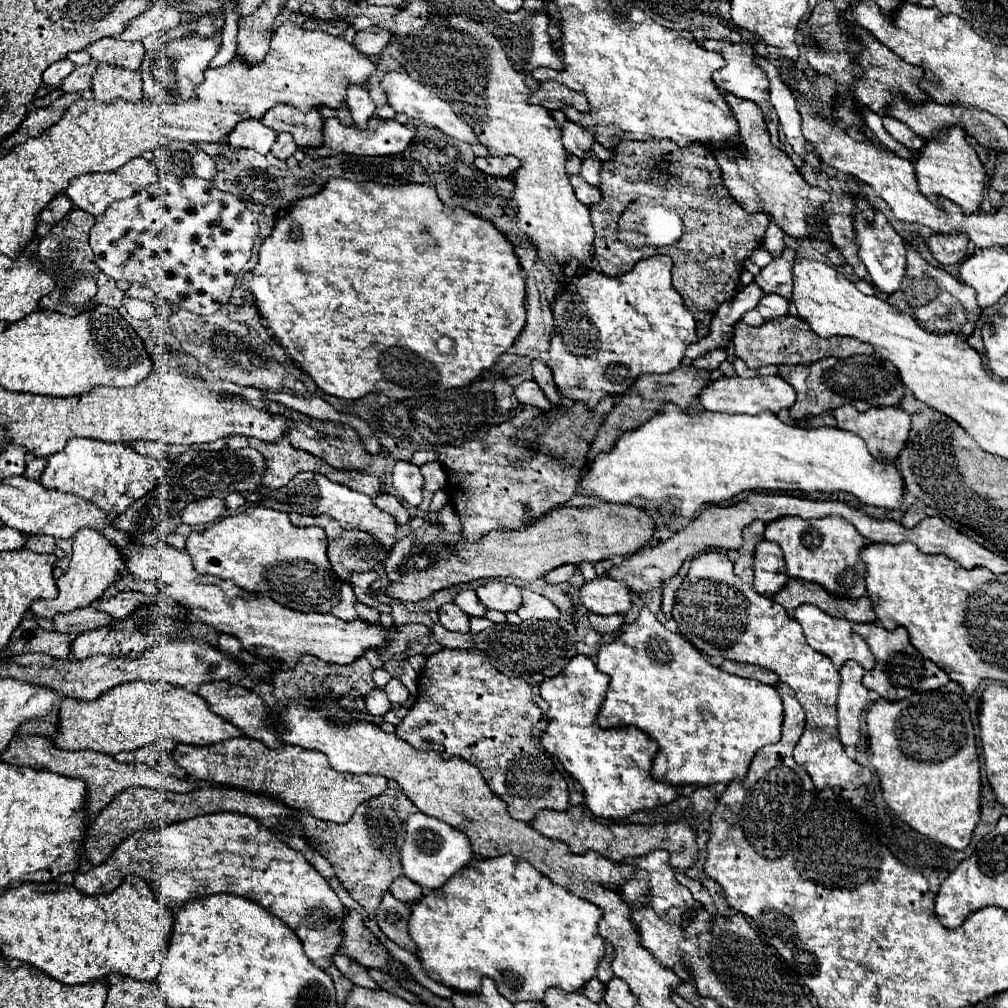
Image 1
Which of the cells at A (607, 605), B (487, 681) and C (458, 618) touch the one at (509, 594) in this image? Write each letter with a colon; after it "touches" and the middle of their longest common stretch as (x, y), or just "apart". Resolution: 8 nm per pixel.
A: apart
B: apart
C: apart

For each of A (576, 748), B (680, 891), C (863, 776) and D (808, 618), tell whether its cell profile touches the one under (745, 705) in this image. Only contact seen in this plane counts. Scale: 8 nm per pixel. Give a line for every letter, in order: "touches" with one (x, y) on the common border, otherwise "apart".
A: touches (628, 725)
B: apart
C: touches (691, 643)
D: apart

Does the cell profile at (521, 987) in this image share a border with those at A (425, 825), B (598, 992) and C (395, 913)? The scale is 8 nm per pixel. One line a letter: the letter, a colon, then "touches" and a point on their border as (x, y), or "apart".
A: touches (450, 878)
B: touches (586, 982)
C: touches (408, 931)

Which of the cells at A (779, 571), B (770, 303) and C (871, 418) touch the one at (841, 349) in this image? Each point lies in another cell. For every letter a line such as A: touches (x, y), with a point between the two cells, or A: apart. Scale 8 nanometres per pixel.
A: apart
B: touches (776, 317)
C: apart

